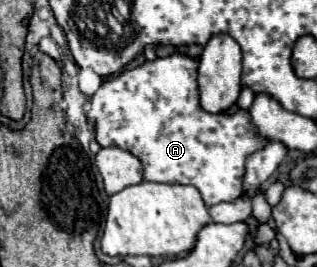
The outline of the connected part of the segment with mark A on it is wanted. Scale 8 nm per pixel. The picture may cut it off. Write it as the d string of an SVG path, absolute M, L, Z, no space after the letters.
M177 51L169 57L157 57L135 69L121 71L117 77L105 79L99 91L91 97L87 119L93 123L95 139L101 147L121 147L143 163L145 181L193 185L199 189L205 205L211 207L223 201L237 201L241 197L245 159L257 149L263 149L269 139L257 133L251 123L251 115L243 109L237 109L237 113L205 111L199 103L197 67L197 59Z

